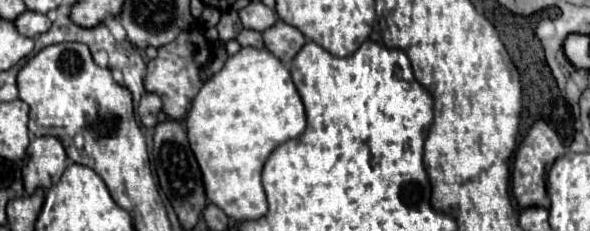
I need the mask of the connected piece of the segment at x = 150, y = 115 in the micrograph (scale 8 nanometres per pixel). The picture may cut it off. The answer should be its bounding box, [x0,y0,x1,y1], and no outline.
[139,93,161,129]

